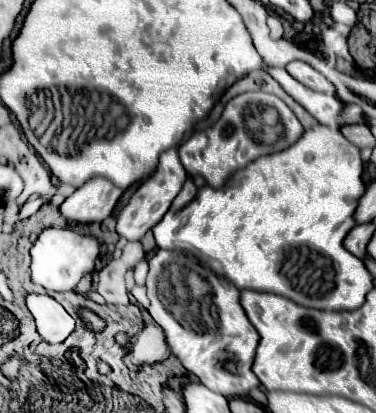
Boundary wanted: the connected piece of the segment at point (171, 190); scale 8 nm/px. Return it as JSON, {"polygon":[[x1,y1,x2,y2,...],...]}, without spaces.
{"polygon":[[176,149,164,151,164,155,160,155,160,163,158,163,154,175,148,177,148,179,138,187,138,191,130,197,130,203,122,209,122,213,120,213,120,217,118,217,118,225,116,225,118,235,126,237,128,241,138,241,138,239,142,239,144,233,146,233,150,227,154,227,154,225,164,217,164,213,168,211,172,199,180,193,184,181,186,181,186,171,184,171,184,167,180,165,180,159,178,159]]}

